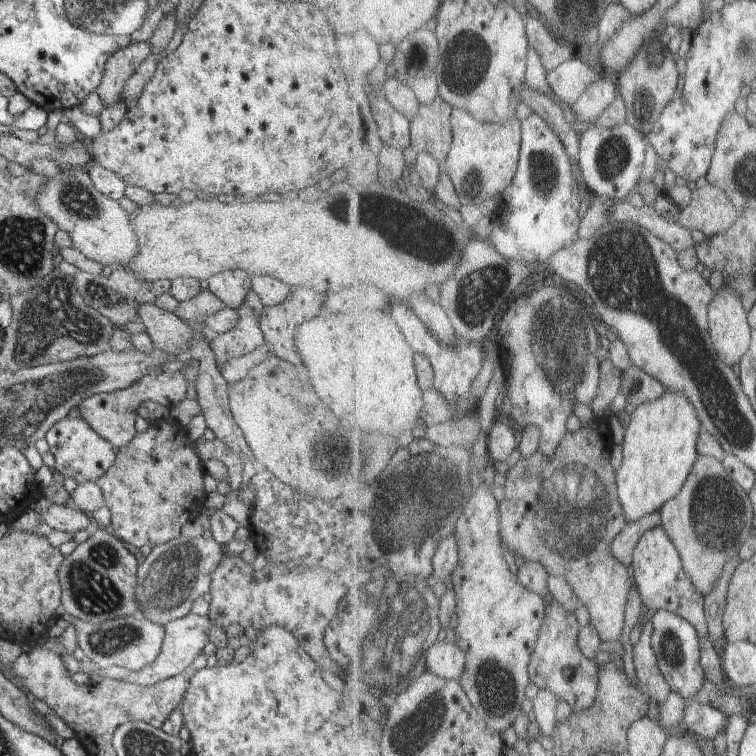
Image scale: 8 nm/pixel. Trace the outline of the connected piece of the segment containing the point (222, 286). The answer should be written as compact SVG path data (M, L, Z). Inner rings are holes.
M241 269L224 271L209 278L209 291L227 307L237 309L251 289L251 277Z

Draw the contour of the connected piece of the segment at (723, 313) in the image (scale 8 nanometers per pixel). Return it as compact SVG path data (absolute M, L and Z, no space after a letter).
M730 288L722 289L711 306L714 348L731 366L741 364L754 343L753 326L744 300Z

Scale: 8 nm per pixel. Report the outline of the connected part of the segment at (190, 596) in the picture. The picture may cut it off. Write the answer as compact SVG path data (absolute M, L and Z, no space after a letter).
M184 538L155 546L144 562L137 568L135 598L140 604L140 614L144 618L164 626L170 621L190 614L196 598L209 592L211 574L218 568L223 557L220 545L212 538Z

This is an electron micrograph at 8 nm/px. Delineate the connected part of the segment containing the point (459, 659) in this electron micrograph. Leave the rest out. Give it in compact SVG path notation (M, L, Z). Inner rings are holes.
M453 638L436 642L430 648L429 670L445 679L461 681L468 661L468 653Z

